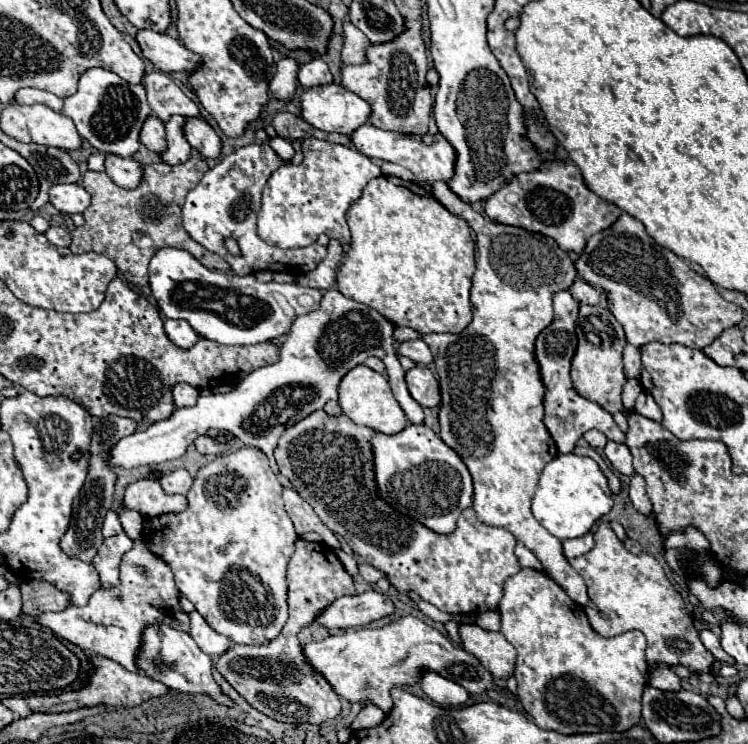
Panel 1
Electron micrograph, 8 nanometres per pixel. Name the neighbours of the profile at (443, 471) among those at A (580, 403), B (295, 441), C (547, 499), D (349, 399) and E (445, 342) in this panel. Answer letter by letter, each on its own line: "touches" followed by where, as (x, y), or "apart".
A: apart
B: touches (399, 511)
C: apart
D: touches (393, 433)
E: touches (464, 465)

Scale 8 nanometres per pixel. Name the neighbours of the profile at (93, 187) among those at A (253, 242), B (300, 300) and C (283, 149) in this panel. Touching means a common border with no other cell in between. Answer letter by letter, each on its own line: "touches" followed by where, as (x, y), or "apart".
A: touches (190, 236)
B: touches (188, 253)
C: apart

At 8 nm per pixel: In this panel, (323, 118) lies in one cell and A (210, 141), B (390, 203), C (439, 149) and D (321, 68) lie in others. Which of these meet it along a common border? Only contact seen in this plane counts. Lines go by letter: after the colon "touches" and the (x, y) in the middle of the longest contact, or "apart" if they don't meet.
A: apart
B: apart
C: touches (359, 127)
D: touches (317, 86)

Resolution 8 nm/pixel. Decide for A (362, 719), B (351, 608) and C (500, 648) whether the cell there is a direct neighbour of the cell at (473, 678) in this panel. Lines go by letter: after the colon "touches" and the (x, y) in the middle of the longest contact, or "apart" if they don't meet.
A: touches (376, 707)
B: touches (350, 628)
C: touches (478, 661)

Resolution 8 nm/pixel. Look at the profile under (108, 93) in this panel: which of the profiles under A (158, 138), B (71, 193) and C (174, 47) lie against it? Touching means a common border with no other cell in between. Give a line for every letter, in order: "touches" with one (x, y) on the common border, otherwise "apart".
A: touches (142, 126)
B: apart
C: apart

